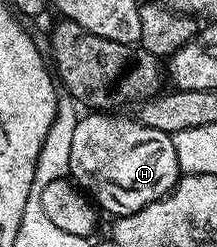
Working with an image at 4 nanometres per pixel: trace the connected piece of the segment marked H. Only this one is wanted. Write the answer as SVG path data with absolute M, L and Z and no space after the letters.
M84 113L73 132L73 148L69 148L70 177L80 190L90 195L100 211L108 210L111 216L132 214L153 204L173 189L181 177L172 135L157 132L157 128L149 128L134 117L121 118L117 114L120 113Z

